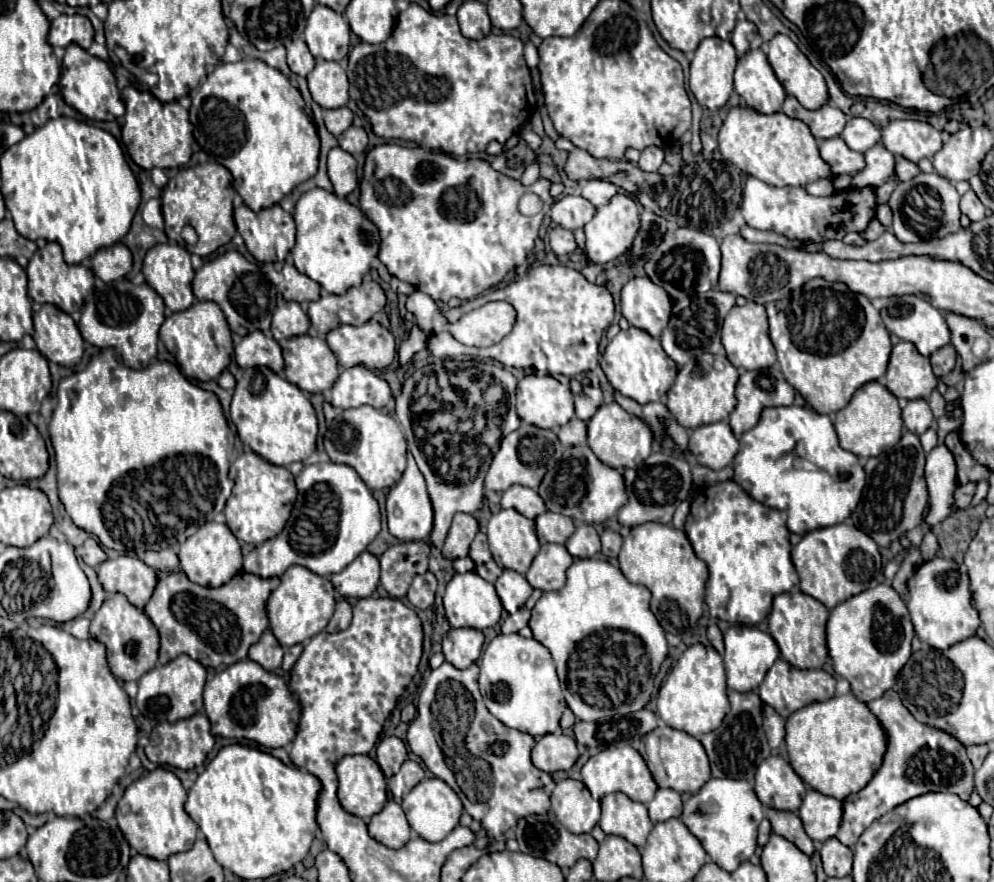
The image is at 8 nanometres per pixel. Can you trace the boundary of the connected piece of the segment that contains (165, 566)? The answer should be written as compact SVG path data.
M170 548L160 550L160 552L146 552L144 562L148 566L152 566L154 570L158 570L158 572L174 572L174 570L178 570L178 556Z

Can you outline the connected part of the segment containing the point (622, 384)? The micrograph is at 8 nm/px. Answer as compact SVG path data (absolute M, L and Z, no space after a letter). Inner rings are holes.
M630 326L626 332L620 330L616 334L616 338L606 346L600 366L612 388L618 390L622 396L636 400L638 404L662 400L678 374L674 360L666 356L664 348L660 346L660 340L652 338L648 332L634 326Z

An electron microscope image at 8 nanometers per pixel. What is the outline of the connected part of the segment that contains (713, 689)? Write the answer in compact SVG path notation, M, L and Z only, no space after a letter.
M694 644L686 648L680 660L674 664L670 674L660 686L658 694L658 716L672 728L688 732L690 736L702 736L722 724L730 702L726 696L726 676L722 656L712 646Z

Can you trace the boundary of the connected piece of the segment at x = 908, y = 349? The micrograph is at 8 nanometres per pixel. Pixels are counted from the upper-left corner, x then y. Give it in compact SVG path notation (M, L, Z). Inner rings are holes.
M898 342L892 348L890 364L886 372L886 388L898 400L930 398L938 378L932 372L930 360L924 358L914 344Z

